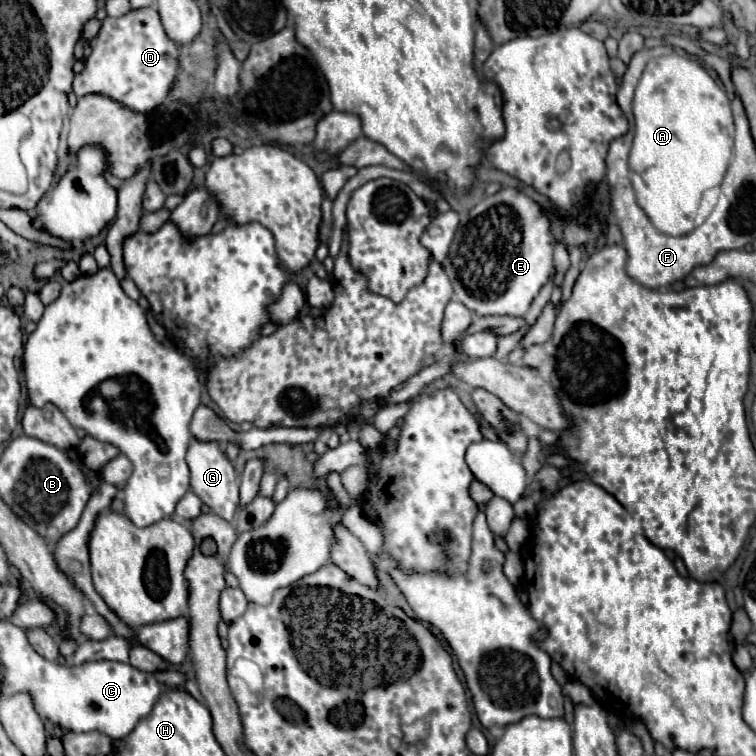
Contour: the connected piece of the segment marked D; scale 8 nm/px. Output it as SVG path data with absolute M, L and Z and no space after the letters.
M152 7L128 11L116 19L106 17L84 69L74 77L74 93L78 97L100 93L134 111L148 113L170 93L178 69L178 51L178 45L168 39L158 11Z

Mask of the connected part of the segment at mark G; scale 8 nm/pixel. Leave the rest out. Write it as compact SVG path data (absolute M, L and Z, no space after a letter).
M192 439L190 447L188 447L188 455L186 455L192 479L190 479L190 487L192 491L210 507L212 513L220 515L224 521L232 523L234 513L238 509L238 475L234 471L234 465L230 463L230 459L224 453L224 447L220 443L202 443Z

